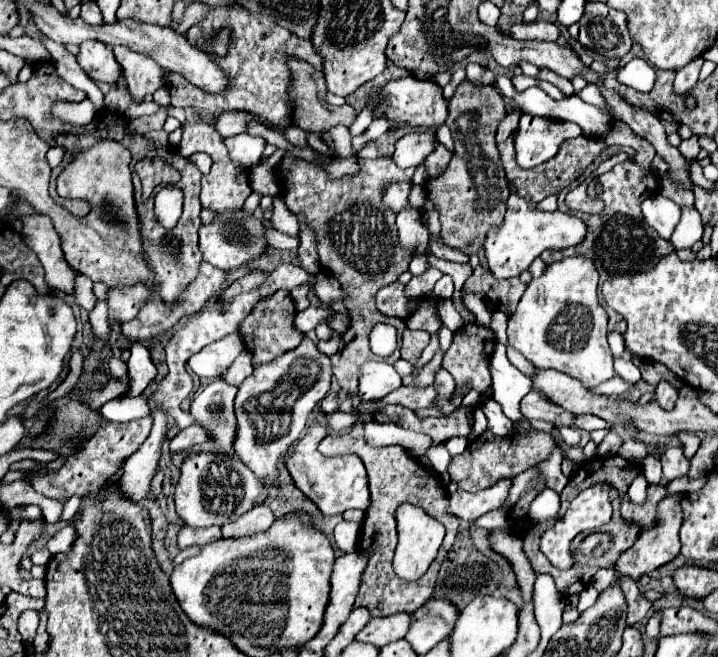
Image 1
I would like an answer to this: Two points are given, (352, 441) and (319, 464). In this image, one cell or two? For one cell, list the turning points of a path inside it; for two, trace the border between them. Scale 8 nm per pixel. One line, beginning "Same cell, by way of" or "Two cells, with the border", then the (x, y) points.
Two cells, with the border (332, 433), (331, 436), (327, 436), (321, 442), (319, 450), (327, 456), (350, 453), (360, 456), (368, 473), (370, 496)

